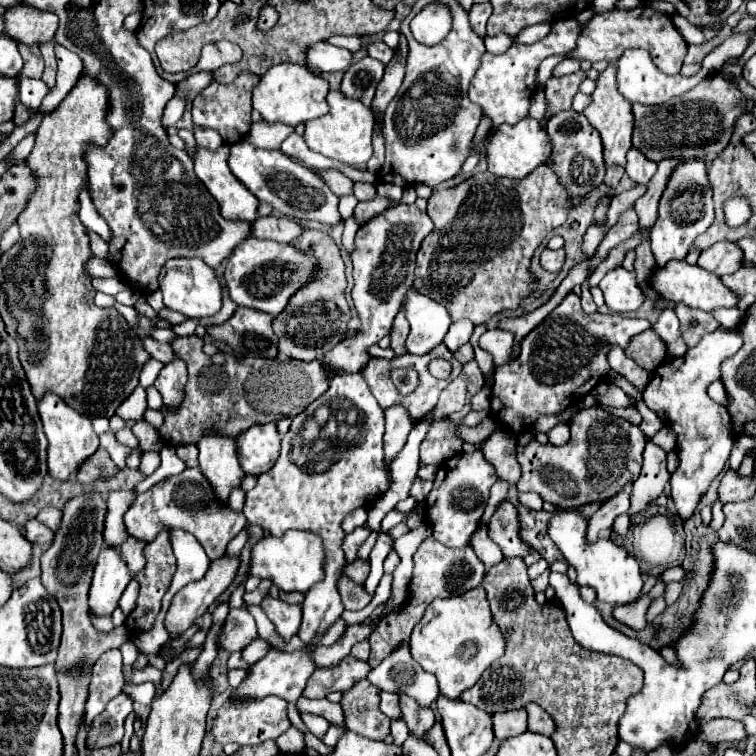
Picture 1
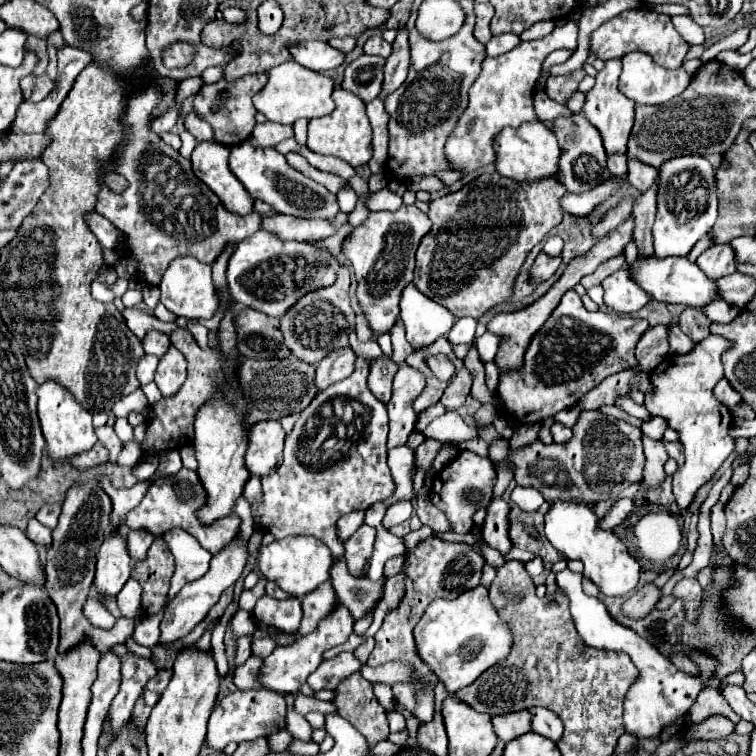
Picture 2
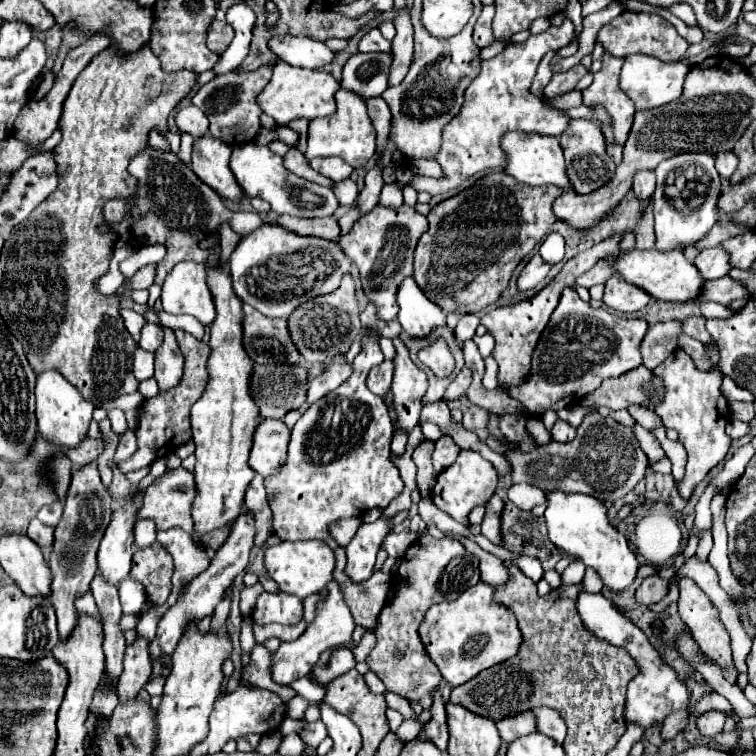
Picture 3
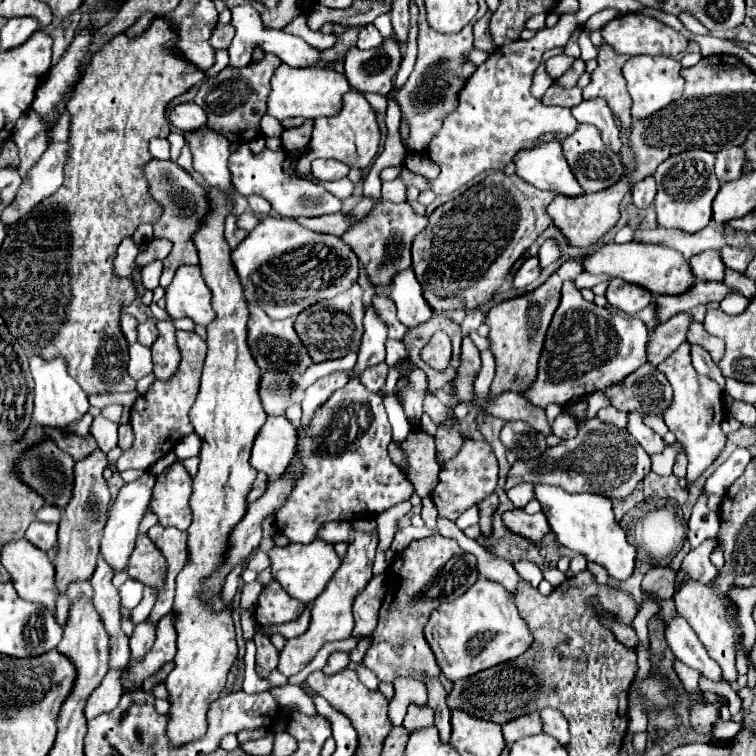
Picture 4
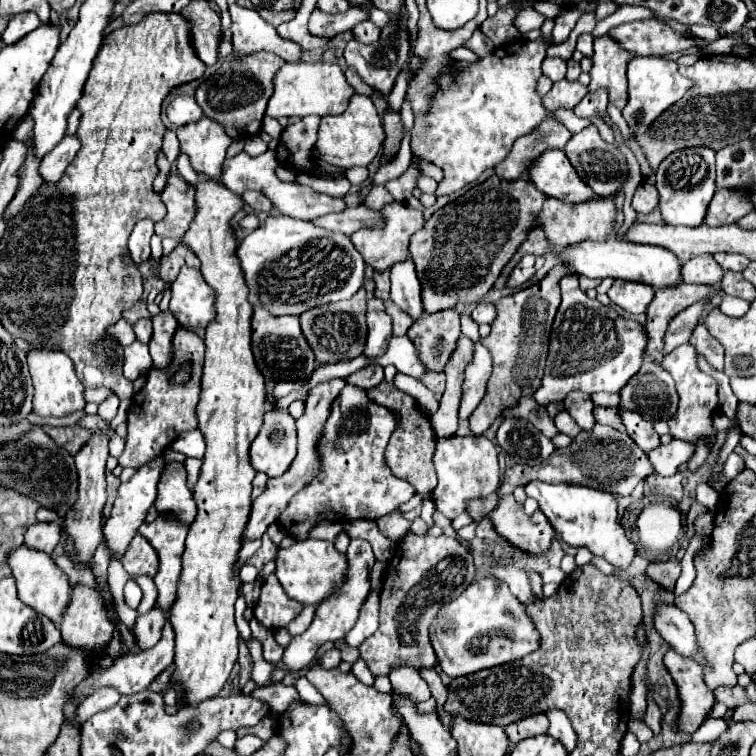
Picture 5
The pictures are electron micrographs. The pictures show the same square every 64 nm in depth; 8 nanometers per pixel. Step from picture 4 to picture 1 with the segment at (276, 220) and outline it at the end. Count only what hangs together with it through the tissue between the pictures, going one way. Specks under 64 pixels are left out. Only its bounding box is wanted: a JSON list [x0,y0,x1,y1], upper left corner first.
[224,238,320,316]

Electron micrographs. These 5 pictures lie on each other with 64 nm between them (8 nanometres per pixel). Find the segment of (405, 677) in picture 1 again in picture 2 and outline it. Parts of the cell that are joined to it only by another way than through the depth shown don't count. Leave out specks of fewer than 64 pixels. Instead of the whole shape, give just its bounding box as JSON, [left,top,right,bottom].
[360,662,414,686]

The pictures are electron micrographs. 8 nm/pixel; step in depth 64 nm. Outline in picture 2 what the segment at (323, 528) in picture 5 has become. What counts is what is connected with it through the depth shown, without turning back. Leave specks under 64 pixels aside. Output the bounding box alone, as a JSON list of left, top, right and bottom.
[336,512,364,542]

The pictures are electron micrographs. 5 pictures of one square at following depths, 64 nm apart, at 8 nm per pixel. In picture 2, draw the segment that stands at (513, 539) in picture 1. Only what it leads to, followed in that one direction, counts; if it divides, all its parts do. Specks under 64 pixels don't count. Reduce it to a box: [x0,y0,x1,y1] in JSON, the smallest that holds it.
[482,498,512,554]

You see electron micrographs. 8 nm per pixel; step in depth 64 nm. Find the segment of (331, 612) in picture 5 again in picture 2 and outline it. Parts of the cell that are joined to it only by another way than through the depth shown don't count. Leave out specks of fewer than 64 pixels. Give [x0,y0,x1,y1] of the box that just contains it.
[260,502,412,694]

